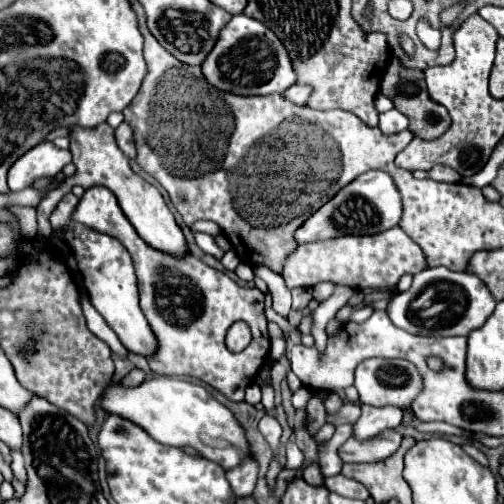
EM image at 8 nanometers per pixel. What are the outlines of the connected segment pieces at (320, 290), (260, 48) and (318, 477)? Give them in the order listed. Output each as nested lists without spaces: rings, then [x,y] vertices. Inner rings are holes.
[[[331,282],[317,284],[317,286],[313,288],[313,298],[315,298],[317,302],[323,302],[323,300],[327,300],[327,298],[333,294],[333,290],[335,290],[335,284],[331,284]]]
[[[245,14],[233,16],[229,26],[221,30],[221,38],[217,40],[217,46],[213,48],[209,58],[203,62],[201,70],[209,84],[241,96],[265,96],[273,92],[285,92],[297,82],[293,62],[283,42],[263,22],[253,20]]]
[[[303,468],[303,478],[305,478],[305,482],[309,482],[313,486],[324,485],[324,477],[319,468]]]

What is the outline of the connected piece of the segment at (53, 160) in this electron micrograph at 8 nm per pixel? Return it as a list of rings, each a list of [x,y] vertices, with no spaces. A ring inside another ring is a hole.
[[[41,142],[39,146],[33,146],[33,150],[25,152],[9,168],[9,188],[11,192],[29,188],[39,178],[59,174],[69,162],[71,162],[69,150],[61,150],[51,142]]]

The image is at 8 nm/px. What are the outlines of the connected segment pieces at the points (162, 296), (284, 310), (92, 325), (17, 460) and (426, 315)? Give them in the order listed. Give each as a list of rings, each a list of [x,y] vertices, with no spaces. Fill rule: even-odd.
[[[101,186],[85,190],[73,220],[85,226],[89,222],[89,228],[117,238],[129,250],[137,274],[141,310],[157,338],[155,354],[147,356],[149,368],[157,374],[199,378],[229,400],[241,402],[245,388],[253,384],[265,360],[269,360],[268,321],[263,314],[265,295],[257,288],[241,288],[227,274],[209,268],[191,254],[175,258],[157,252],[135,232],[121,212],[115,194]],[[239,320],[251,328],[253,338],[243,352],[233,354],[225,346],[225,334]]]
[[[255,266],[253,272],[257,278],[267,282],[271,296],[273,296],[273,310],[279,316],[287,316],[291,310],[291,290],[285,286],[283,278],[279,274],[275,274],[273,270],[269,270],[267,266]]]
[[[81,292],[81,308],[83,308],[83,316],[85,316],[85,320],[87,320],[89,330],[91,330],[95,336],[99,336],[103,342],[107,342],[109,348],[111,348],[115,354],[127,356],[127,350],[121,346],[121,342],[119,342],[119,338],[113,334],[113,330],[103,322],[101,314],[91,306],[91,302],[89,302],[89,298],[87,298],[85,292]]]
[[[11,450],[11,470],[13,470],[13,474],[21,480],[21,482],[25,482],[25,468],[23,468],[23,456],[21,456],[21,452],[19,450]]]
[[[437,266],[415,274],[413,286],[389,300],[387,314],[399,328],[419,336],[467,336],[471,330],[485,324],[495,306],[497,300],[489,288],[481,286],[481,278]]]

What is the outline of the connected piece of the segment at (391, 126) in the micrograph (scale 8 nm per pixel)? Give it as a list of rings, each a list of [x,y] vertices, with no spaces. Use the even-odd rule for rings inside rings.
[[[397,108],[379,114],[379,130],[383,134],[397,134],[409,126],[409,118],[401,114]]]

